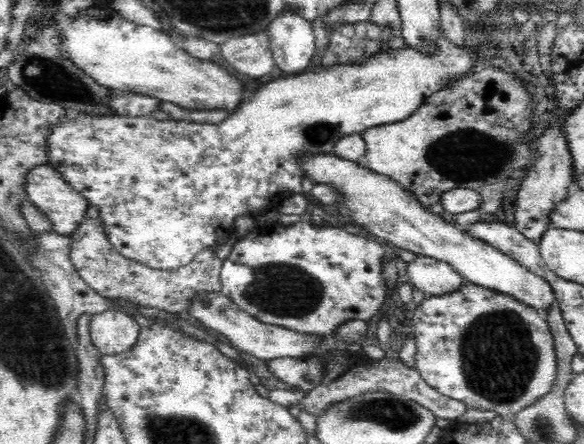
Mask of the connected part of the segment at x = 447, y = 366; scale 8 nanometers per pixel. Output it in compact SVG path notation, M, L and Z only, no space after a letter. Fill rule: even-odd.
M466 281L454 293L428 295L415 309L413 316L416 368L421 378L442 395L462 402L469 409L495 411L503 418L512 418L521 409L550 393L558 364L554 340L541 310L511 295Z

